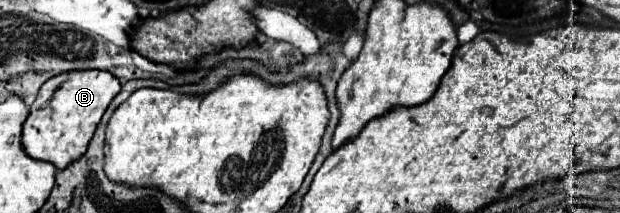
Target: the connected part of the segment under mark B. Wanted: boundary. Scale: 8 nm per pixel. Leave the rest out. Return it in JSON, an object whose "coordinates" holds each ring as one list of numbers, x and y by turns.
{"coordinates":[[69,70,69,72,61,72,49,78,41,86,35,102,31,104,31,114,23,124,23,150,35,160,47,160,55,164,59,170,65,168,69,162,77,160,79,154,85,154,89,138,93,136,105,108,117,96,119,90,121,90,119,80,111,72,105,72,105,70]]}

